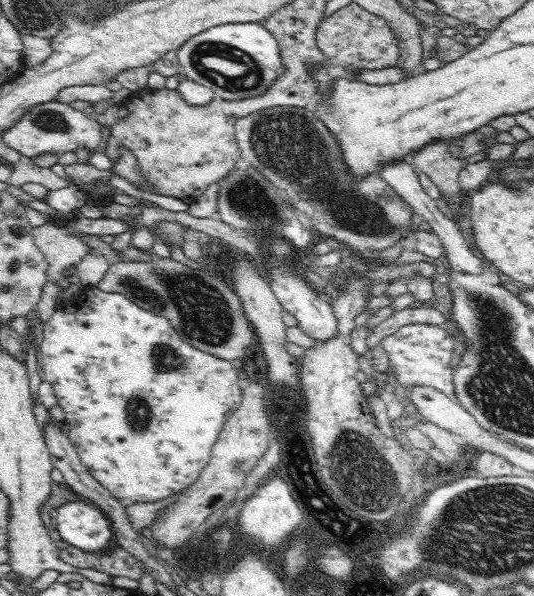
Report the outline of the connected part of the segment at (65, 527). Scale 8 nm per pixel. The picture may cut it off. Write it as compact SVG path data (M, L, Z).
M71 501L56 507L54 529L62 541L82 551L100 552L113 541L111 519L88 501Z

